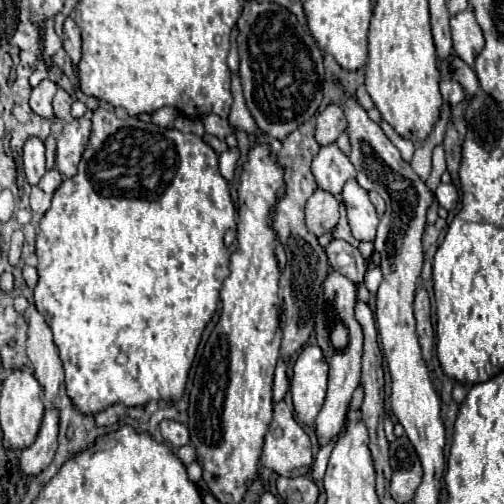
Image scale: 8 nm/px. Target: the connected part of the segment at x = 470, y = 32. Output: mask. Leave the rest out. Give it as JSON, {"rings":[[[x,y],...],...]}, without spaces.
{"rings":[[[466,9],[458,13],[456,17],[450,19],[450,29],[452,29],[452,41],[454,41],[454,51],[456,55],[474,67],[476,55],[480,49],[484,49],[484,37],[480,33],[480,27],[476,25],[476,17],[472,9]]]}

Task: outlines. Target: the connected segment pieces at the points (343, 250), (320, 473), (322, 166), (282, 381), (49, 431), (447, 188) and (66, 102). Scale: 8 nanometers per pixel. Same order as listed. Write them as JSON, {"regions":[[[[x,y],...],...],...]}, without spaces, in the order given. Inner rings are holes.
{"regions":[[[[332,239],[330,245],[326,247],[326,255],[328,255],[328,261],[330,265],[344,273],[348,279],[356,281],[356,285],[364,279],[364,273],[366,273],[366,261],[362,257],[362,253],[352,247],[350,243],[342,241],[342,239]]],[[[343,429],[330,442],[323,445],[315,456],[312,465],[312,477],[316,482],[321,482],[323,480],[331,451],[342,432]]],[[[326,145],[320,147],[320,153],[312,161],[312,175],[320,189],[338,197],[344,183],[356,175],[356,169],[336,145]]],[[[284,357],[278,359],[276,373],[274,373],[274,401],[284,399],[286,391],[290,389],[290,379],[288,379],[288,363]]],[[[52,405],[50,409],[44,411],[44,419],[36,441],[30,447],[22,449],[20,453],[20,469],[26,475],[38,475],[52,463],[58,447],[58,429],[60,429],[60,411]]],[[[440,183],[438,189],[436,189],[436,199],[438,199],[438,203],[440,203],[444,209],[450,211],[450,209],[454,209],[456,203],[458,203],[458,191],[456,191],[454,185],[444,185],[444,183]]],[[[58,89],[56,97],[54,97],[54,115],[60,117],[60,119],[68,119],[70,117],[70,105],[72,105],[72,97],[64,91],[64,89]]]]}

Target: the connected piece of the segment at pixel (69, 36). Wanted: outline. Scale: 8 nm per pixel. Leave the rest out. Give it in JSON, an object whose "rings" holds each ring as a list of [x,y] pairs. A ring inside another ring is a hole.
{"rings":[[[68,17],[66,23],[64,23],[64,41],[62,41],[62,45],[68,53],[68,57],[72,59],[72,65],[76,67],[78,61],[80,61],[80,31],[78,31],[72,17]]]}

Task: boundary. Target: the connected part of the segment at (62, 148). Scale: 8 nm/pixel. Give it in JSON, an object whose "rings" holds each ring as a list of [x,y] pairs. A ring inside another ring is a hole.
{"rings":[[[88,117],[64,121],[64,131],[58,137],[56,149],[56,167],[64,177],[74,177],[76,167],[88,147],[92,133],[92,123]]]}

